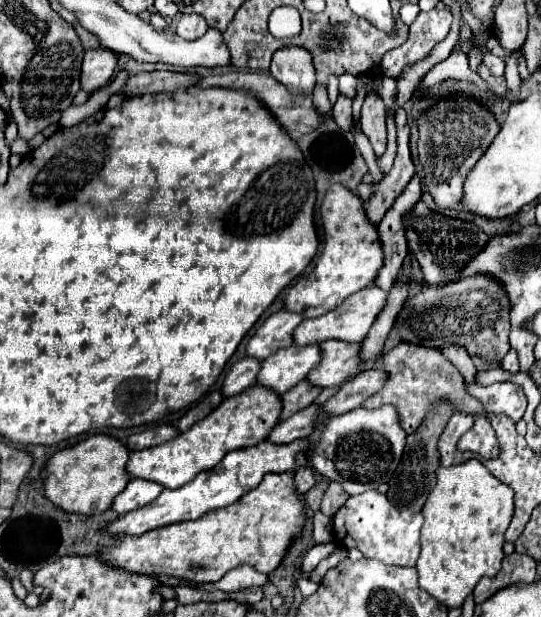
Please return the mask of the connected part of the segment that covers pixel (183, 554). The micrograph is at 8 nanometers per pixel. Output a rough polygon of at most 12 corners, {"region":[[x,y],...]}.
{"region":[[268,473],[230,507],[100,559],[142,575],[216,583],[270,575],[302,535],[294,473]]}

